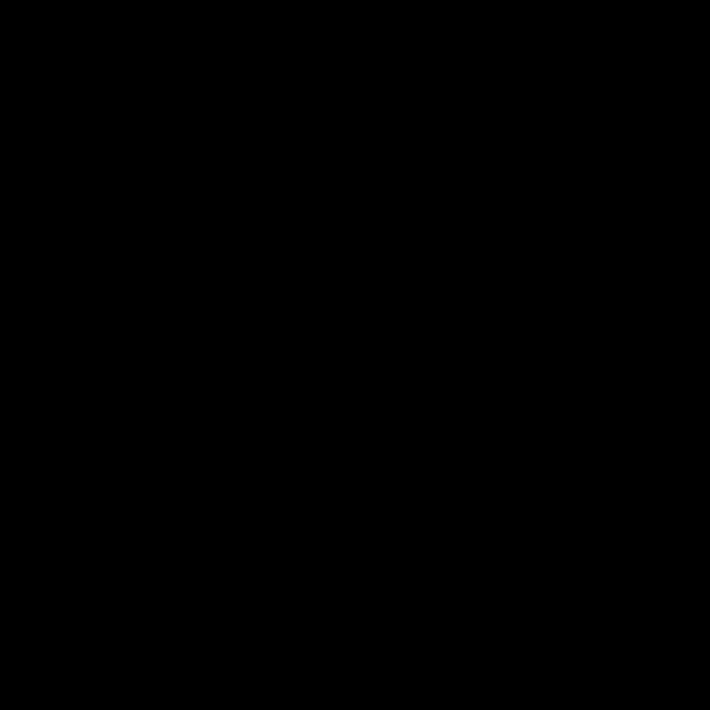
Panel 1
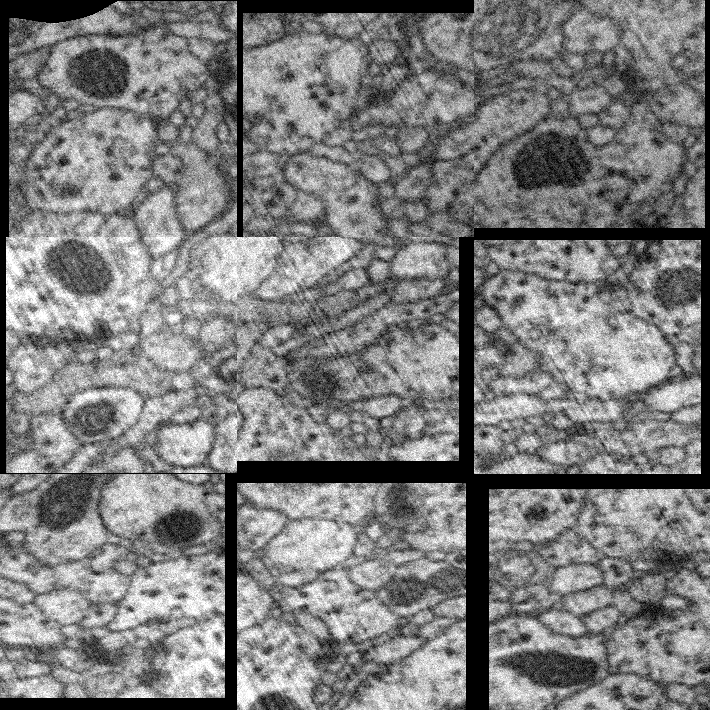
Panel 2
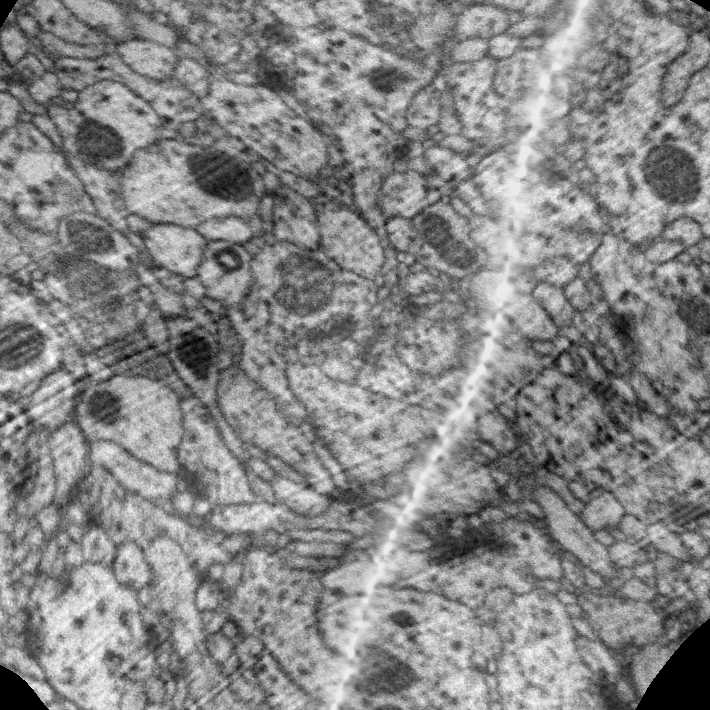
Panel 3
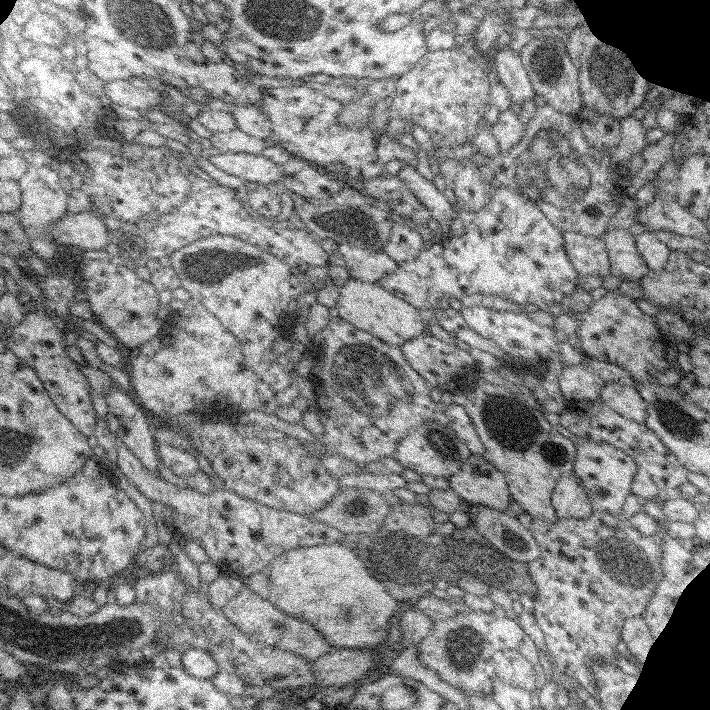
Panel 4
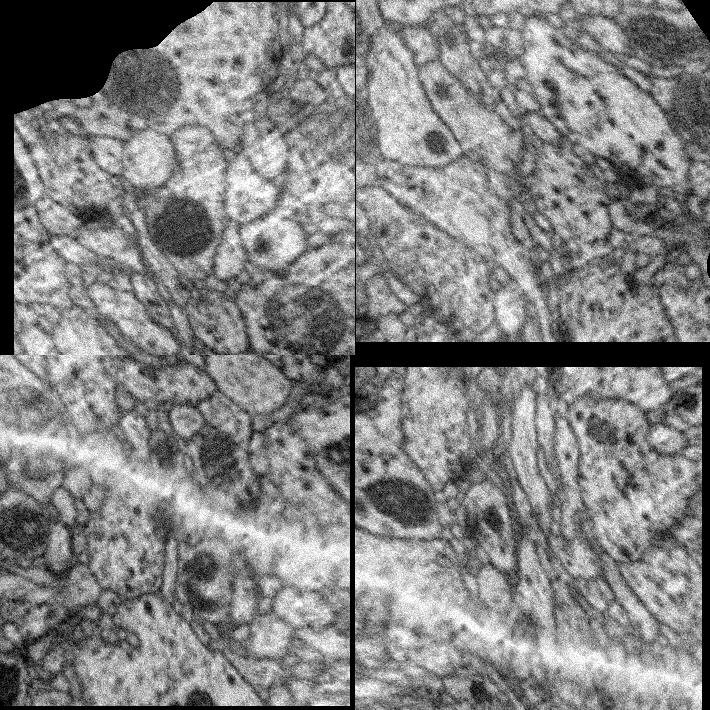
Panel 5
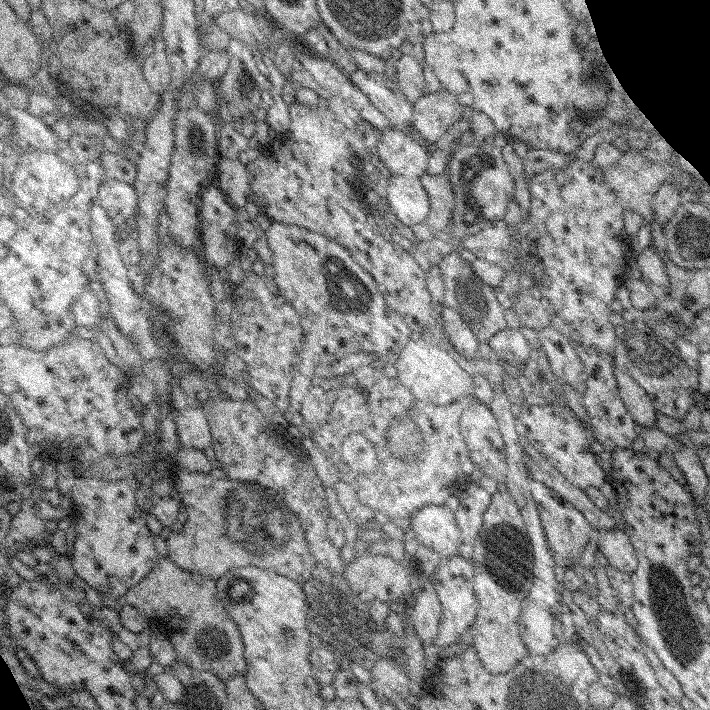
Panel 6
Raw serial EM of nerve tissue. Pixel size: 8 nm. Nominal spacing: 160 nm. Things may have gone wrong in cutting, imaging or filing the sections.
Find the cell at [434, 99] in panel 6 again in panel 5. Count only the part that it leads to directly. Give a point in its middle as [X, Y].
[269, 640]

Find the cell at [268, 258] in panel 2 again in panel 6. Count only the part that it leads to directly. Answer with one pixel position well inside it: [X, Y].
[268, 608]

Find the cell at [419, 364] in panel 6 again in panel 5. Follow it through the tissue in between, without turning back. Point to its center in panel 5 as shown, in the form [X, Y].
[255, 384]

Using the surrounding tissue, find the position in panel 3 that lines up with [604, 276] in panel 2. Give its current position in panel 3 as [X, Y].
[467, 614]

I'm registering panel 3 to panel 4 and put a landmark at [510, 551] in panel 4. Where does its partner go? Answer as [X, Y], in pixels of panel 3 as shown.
[81, 249]

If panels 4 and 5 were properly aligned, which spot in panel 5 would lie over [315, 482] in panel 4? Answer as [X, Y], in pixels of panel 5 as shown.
[391, 229]

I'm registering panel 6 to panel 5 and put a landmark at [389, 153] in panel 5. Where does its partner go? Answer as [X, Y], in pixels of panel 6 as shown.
[289, 577]

